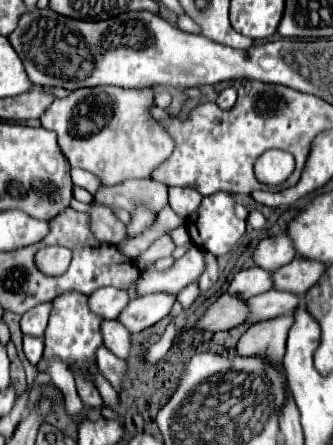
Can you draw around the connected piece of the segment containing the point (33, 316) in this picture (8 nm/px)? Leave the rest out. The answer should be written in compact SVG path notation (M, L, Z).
M37 304L29 312L25 312L23 318L21 318L21 330L23 330L23 334L43 336L45 328L47 328L49 312L51 312L51 304Z

